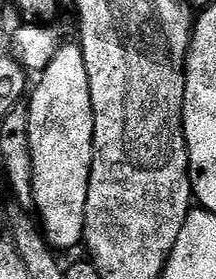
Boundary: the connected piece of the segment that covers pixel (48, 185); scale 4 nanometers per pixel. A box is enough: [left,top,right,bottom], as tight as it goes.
[27,45,93,252]

